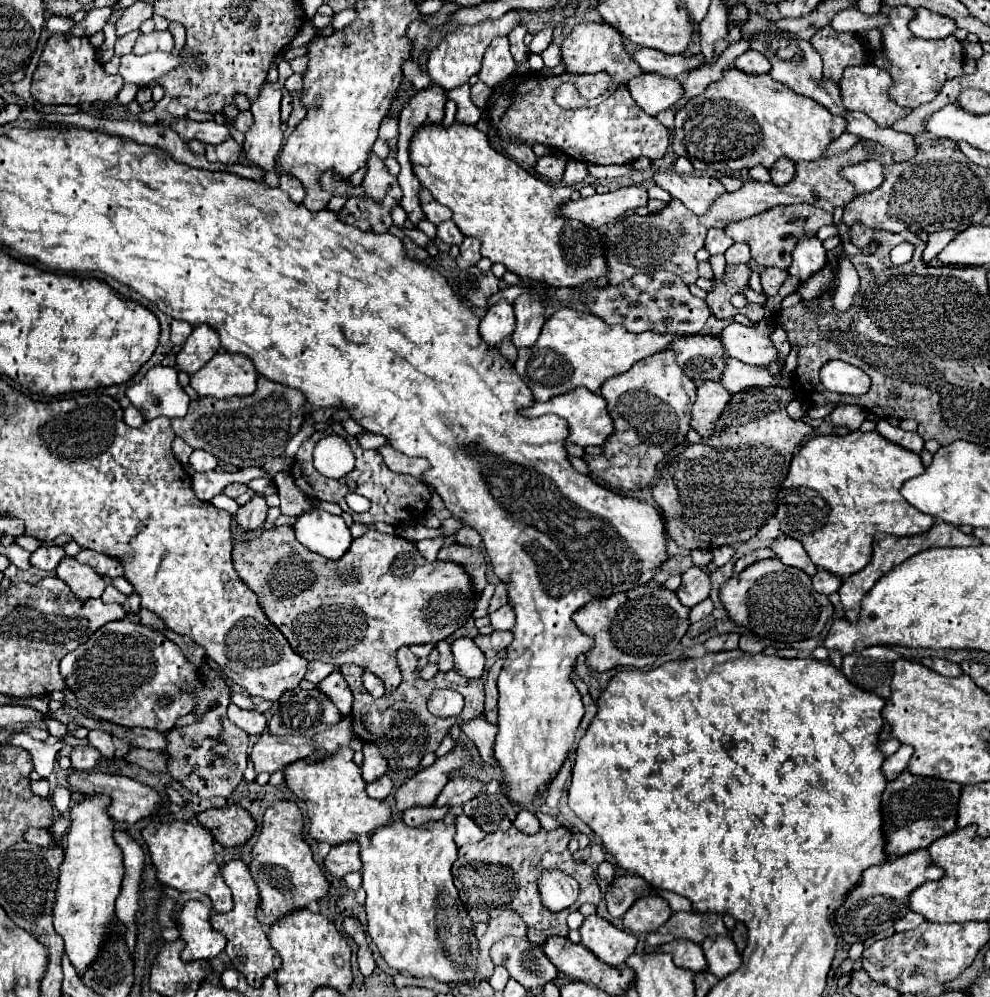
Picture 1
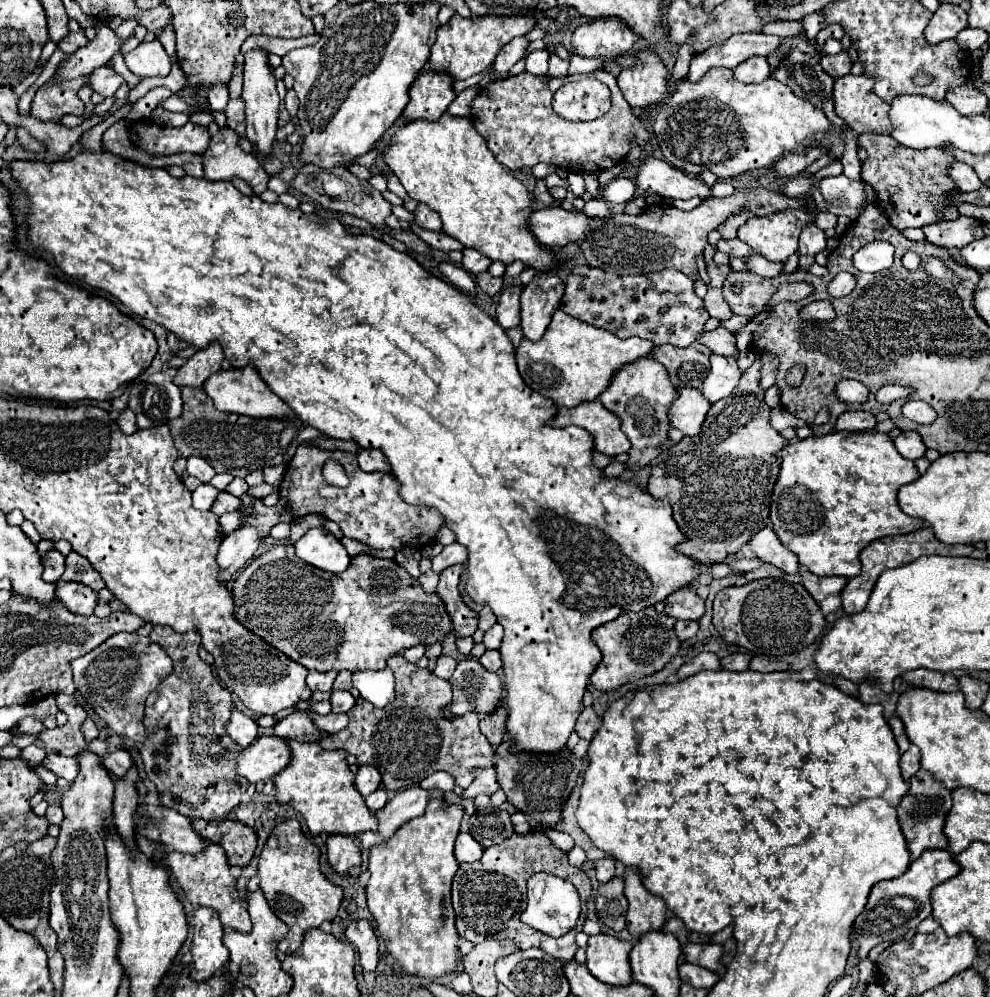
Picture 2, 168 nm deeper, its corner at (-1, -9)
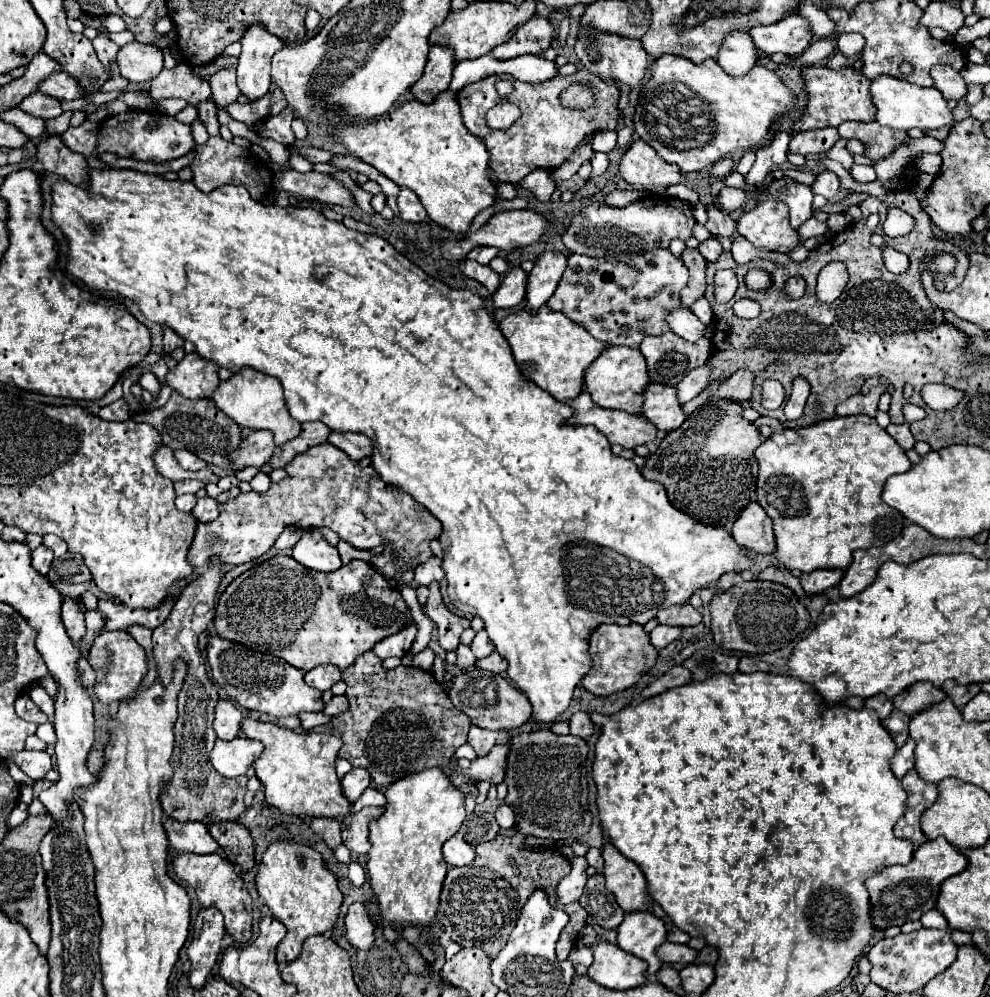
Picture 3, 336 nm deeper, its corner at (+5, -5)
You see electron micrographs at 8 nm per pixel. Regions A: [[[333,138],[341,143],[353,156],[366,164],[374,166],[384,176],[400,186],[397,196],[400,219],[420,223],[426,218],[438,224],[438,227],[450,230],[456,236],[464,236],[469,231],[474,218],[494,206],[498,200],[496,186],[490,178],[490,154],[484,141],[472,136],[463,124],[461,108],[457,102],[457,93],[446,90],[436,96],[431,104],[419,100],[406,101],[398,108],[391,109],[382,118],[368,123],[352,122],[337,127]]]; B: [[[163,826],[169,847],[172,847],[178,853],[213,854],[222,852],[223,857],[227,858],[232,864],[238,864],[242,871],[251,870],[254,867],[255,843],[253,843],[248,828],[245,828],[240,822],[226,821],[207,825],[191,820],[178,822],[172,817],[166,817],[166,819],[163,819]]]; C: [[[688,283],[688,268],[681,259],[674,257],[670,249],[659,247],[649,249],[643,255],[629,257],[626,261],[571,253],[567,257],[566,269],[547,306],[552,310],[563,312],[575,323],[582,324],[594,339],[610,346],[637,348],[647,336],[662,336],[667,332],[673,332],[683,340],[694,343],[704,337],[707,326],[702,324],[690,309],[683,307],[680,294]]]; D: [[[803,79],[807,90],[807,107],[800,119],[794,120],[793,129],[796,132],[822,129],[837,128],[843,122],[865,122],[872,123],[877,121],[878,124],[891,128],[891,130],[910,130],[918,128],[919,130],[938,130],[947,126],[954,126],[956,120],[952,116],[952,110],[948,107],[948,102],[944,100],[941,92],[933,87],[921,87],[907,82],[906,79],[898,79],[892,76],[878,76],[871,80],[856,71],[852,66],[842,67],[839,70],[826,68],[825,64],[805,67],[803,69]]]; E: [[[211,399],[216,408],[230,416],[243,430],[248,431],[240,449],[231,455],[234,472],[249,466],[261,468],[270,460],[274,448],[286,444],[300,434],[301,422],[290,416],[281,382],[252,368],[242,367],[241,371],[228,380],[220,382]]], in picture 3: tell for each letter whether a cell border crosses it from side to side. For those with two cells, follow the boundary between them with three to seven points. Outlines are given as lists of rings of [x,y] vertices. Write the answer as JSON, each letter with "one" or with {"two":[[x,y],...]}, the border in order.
{"A":{"two":[[400,189],[407,187],[417,196],[425,209],[427,217]]},"B":{"two":[[207,825],[207,832],[218,845],[220,851]]},"C":{"two":[[682,307],[677,307],[666,315],[666,322],[671,331]]},"D":{"two":[[871,81],[869,92],[872,97],[875,120]]},"E":{"two":[[247,430],[268,430],[277,446]]}}

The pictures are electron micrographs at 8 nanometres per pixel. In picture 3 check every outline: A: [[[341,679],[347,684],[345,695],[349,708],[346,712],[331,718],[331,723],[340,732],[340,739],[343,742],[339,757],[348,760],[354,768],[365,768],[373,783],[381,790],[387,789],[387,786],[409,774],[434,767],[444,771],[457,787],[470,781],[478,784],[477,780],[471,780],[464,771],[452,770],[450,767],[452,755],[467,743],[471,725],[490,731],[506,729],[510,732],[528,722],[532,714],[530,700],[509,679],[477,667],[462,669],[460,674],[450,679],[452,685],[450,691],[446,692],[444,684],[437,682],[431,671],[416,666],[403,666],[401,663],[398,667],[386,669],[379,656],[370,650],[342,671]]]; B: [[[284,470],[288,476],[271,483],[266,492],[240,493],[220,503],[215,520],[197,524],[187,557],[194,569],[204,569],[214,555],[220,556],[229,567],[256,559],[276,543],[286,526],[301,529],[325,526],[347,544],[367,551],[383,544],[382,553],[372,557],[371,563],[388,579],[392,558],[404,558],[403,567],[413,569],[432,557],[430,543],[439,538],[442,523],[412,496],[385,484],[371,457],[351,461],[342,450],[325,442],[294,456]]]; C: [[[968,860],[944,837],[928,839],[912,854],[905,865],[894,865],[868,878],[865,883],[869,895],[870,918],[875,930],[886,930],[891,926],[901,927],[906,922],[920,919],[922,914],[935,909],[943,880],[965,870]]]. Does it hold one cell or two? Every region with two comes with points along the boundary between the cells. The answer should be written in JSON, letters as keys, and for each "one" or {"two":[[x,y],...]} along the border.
{"A":{"two":[[447,692],[449,700],[469,718],[471,724]]},"B":"one","C":"one"}

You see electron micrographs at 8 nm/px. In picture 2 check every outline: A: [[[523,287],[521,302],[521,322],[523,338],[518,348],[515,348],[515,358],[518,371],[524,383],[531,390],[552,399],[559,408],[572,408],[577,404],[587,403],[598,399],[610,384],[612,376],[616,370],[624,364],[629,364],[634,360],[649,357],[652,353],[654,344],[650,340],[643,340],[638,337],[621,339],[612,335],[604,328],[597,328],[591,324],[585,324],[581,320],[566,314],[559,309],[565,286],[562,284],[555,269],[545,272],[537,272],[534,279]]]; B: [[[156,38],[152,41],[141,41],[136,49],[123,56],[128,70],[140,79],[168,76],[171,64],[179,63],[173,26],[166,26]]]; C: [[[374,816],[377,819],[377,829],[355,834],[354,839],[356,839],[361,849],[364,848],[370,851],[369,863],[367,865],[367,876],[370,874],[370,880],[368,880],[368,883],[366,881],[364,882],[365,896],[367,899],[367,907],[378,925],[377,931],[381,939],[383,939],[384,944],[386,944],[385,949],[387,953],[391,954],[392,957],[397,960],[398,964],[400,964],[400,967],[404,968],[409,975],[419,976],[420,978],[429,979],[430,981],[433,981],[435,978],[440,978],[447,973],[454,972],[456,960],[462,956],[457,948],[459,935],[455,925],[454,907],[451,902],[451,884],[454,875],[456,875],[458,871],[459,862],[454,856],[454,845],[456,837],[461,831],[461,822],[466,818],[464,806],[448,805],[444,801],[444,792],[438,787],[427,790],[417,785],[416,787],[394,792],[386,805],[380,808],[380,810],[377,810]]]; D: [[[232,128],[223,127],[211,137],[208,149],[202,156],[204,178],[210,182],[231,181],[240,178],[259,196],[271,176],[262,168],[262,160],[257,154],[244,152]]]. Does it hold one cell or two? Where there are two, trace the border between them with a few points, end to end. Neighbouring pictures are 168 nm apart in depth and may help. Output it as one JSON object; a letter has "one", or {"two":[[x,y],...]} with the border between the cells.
{"A":{"two":[[559,309],[553,313],[549,323],[537,340],[523,337]]},"B":{"two":[[158,39],[165,51],[171,63]]},"C":{"two":[[428,790],[427,803],[423,813],[405,821],[389,837],[376,843],[370,850]]},"D":"one"}

